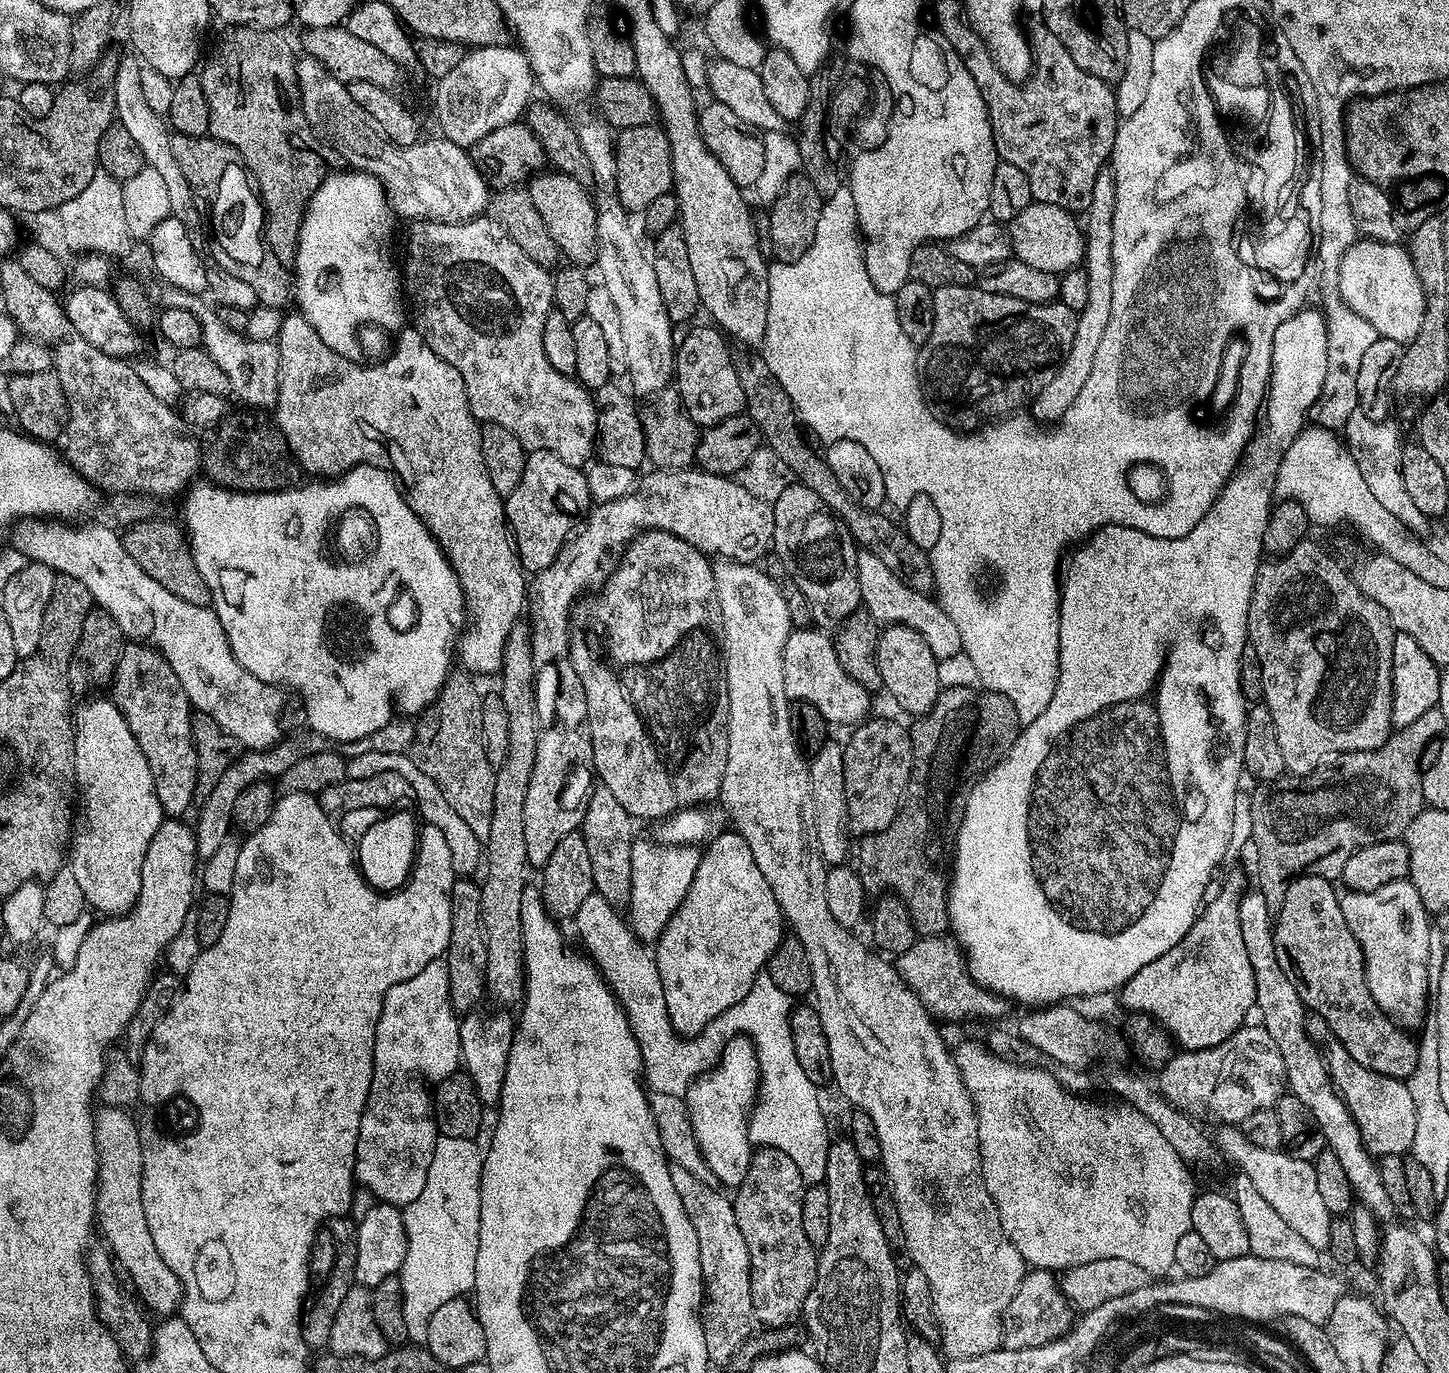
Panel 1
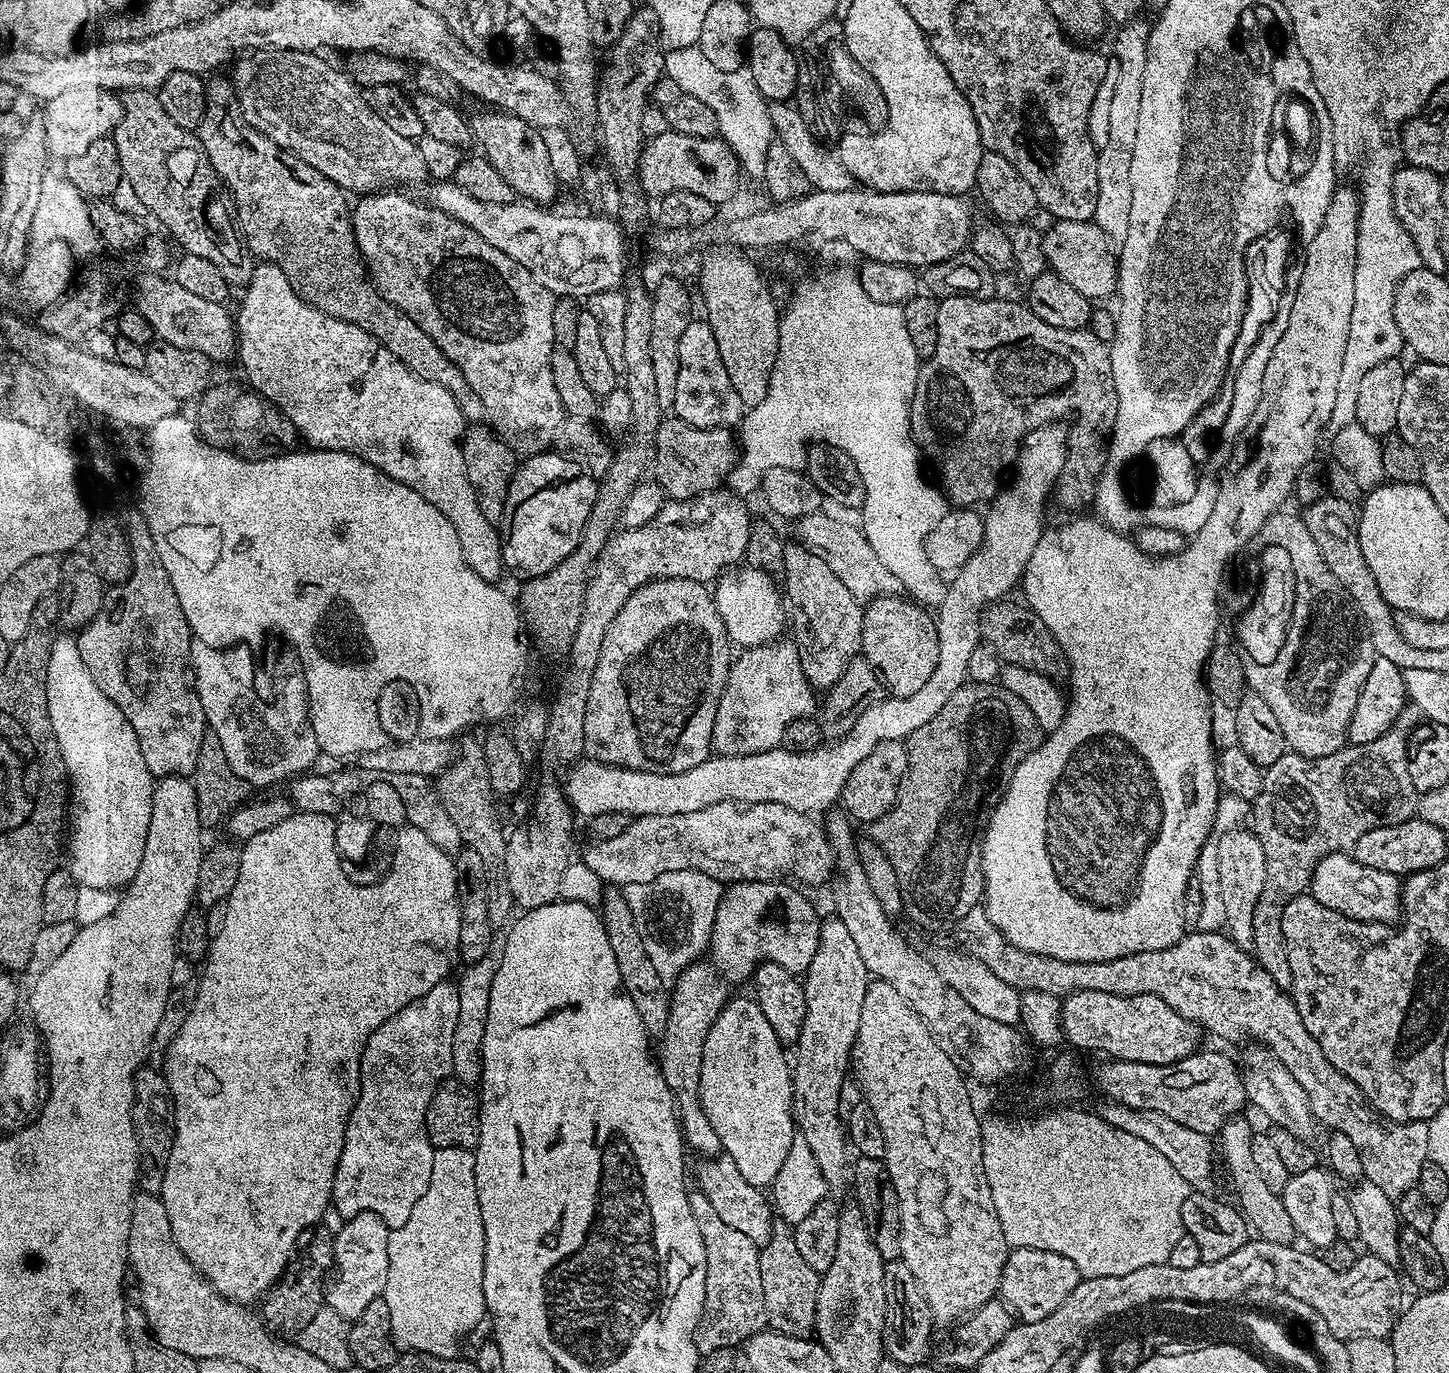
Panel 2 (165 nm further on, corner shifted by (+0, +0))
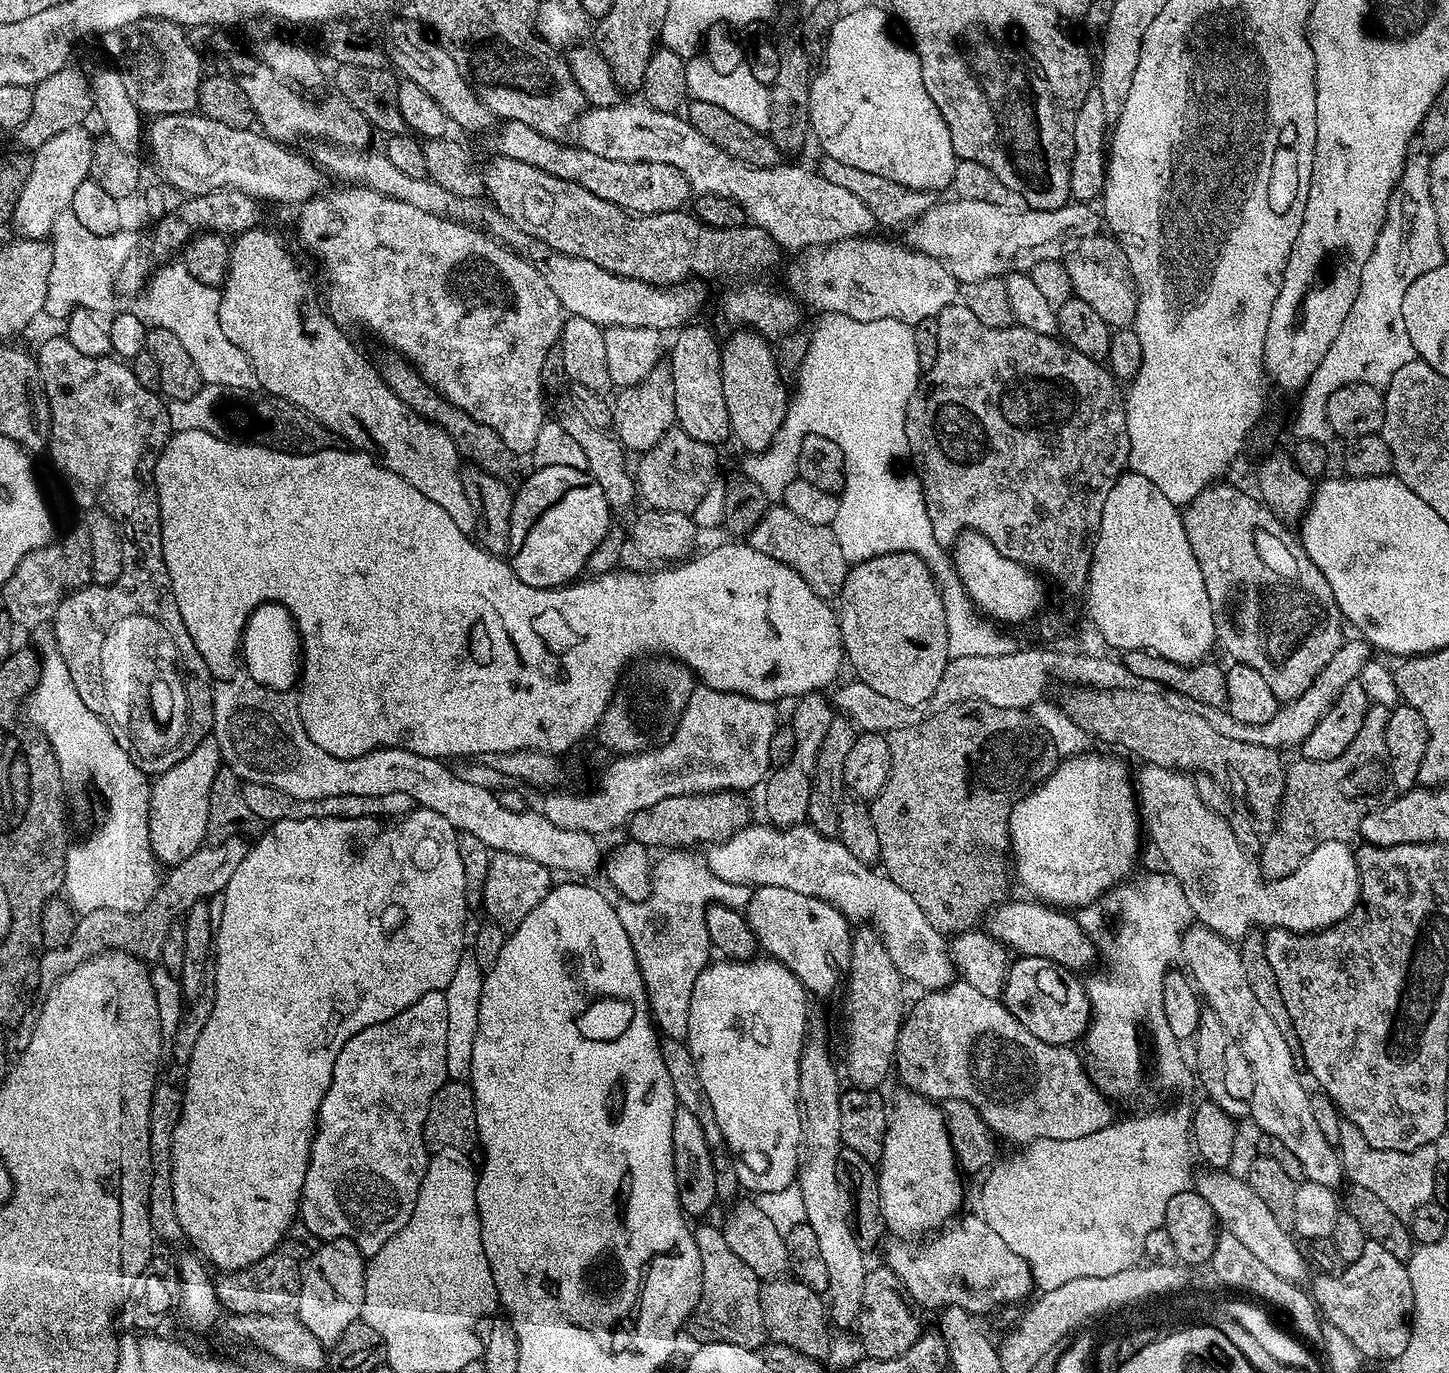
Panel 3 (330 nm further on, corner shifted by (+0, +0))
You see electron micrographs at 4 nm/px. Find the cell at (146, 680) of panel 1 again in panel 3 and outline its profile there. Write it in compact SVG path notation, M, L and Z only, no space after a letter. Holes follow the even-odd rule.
M64 334L42 341L34 355L52 419L46 456L52 459L58 471L64 472L74 503L81 504L84 510L100 508L112 516L118 526L122 550L120 577L112 584L69 591L52 615L50 631L60 647L62 658L66 658L78 698L82 698L88 709L109 728L125 728L133 743L127 745L128 754L138 770L159 774L170 770L170 766L178 766L198 742L209 739L214 687L206 662L202 662L202 654L198 654L194 638L190 638L186 622L182 622L182 614L178 614L178 602L162 554L158 492L155 487L148 488L148 475L151 472L153 475L160 454L173 433L168 405L134 378L131 367L123 359L82 354ZM77 632L92 632L92 652L74 646L74 641L79 639ZM100 636L104 636L104 644L96 644Z

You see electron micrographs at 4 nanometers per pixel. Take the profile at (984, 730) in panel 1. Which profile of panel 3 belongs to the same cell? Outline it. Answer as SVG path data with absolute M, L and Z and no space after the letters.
M985 700L950 705L917 725L887 733L887 738L890 778L870 804L874 830L878 830L879 863L922 906L934 930L957 934L975 929L981 917L1009 895L1010 814L1022 793L1035 788L1056 768L1056 748L1027 711L1003 709Z

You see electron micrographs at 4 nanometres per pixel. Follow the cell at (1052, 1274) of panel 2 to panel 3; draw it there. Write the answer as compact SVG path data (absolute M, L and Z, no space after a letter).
M961 1215L945 1224L931 1237L933 1240L928 1245L908 1248L907 1239L893 1239L893 1244L888 1248L887 1267L898 1274L905 1292L917 1305L925 1304L935 1310L948 1305L981 1314L991 1308L1000 1308L1003 1304L1027 1301L1033 1295L1032 1267L1018 1258L1018 1254L1014 1254L1014 1250L1010 1250L1010 1246L1006 1246L1006 1242L994 1234L994 1230L990 1230L983 1215L975 1215Z

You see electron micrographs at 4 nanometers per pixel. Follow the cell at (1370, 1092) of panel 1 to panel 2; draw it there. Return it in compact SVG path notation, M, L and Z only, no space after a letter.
M977 906L966 910L966 914L957 924L951 925L951 943L957 949L969 952L976 956L986 967L989 967L1002 982L1019 989L1021 993L1026 991L1045 991L1046 994L1059 998L1070 995L1078 990L1098 990L1102 994L1118 994L1119 996L1137 996L1138 994L1154 994L1166 1002L1182 1018L1191 1020L1193 1024L1199 1024L1208 1028L1216 1036L1225 1036L1228 1040L1236 1040L1239 1036L1253 1036L1257 1045L1263 1046L1290 1070L1294 1076L1294 1082L1306 1090L1308 1105L1312 1111L1313 1121L1325 1124L1325 1129L1333 1132L1341 1132L1350 1137L1350 1142L1358 1146L1358 1158L1362 1158L1363 1179L1374 1182L1374 1186L1382 1189L1387 1196L1398 1198L1403 1192L1415 1188L1418 1178L1422 1174L1422 1166L1429 1163L1427 1156L1427 1143L1429 1131L1427 1123L1423 1120L1395 1124L1393 1120L1385 1120L1362 1099L1360 1091L1330 1062L1326 1062L1326 1054L1322 1054L1322 1048L1306 1026L1302 1022L1302 1014L1298 1014L1295 1002L1285 989L1280 988L1266 974L1259 964L1247 951L1239 948L1223 931L1199 931L1192 930L1180 937L1170 948L1147 948L1138 954L1126 954L1122 958L1114 958L1106 962L1062 962L1058 958L1050 958L1042 954L1034 954L1026 950L1018 950L1018 946L1011 944L1001 932L990 922L988 913L983 907Z

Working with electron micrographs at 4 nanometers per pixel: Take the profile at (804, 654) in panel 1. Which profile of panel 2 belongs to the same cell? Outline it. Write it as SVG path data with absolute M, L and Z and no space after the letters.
M777 638L770 644L760 644L756 648L741 651L741 656L731 661L712 727L712 748L715 755L745 756L779 748L785 726L803 716L812 716L817 711L818 696L802 670L800 649L791 639L784 639Z

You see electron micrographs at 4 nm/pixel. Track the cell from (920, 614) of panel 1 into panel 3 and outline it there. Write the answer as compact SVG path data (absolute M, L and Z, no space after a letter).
M772 506L754 526L754 530L748 533L746 542L754 550L790 566L790 570L798 573L806 582L806 586L810 586L810 590L814 590L814 594L818 594L821 598L839 597L840 588L844 584L850 564L849 561L845 560L842 550L838 550L838 538L834 538L831 527L810 526L810 522L802 522L802 518L790 514L790 510L786 510L782 506Z

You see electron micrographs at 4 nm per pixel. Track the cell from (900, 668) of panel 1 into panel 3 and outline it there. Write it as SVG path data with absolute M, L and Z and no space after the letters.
M891 552L890 554L882 554L869 560L853 563L849 567L844 584L840 588L838 603L840 603L840 608L838 604L840 642L844 646L847 663L850 665L850 668L852 664L853 670L856 671L856 674L854 674L855 679L865 683L866 686L870 686L873 690L878 690L883 697L892 698L896 702L900 702L902 706L918 707L925 705L937 689L938 682L942 679L942 672L946 669L950 659L947 652L946 610L943 609L943 600L940 597L939 586L932 576L931 570L927 568L926 562L916 552Z

